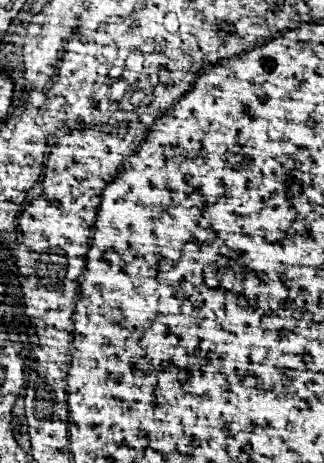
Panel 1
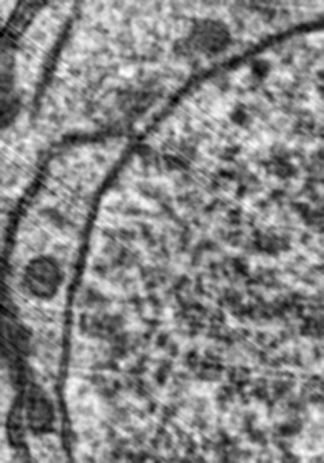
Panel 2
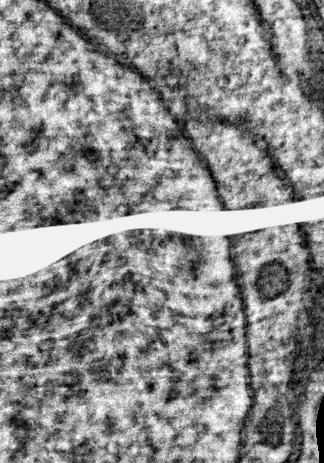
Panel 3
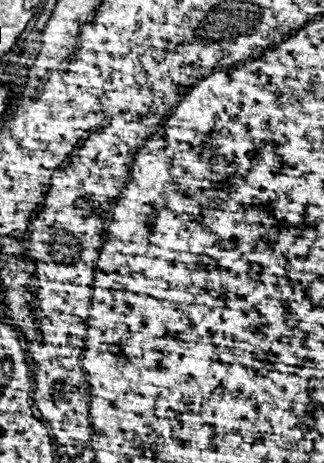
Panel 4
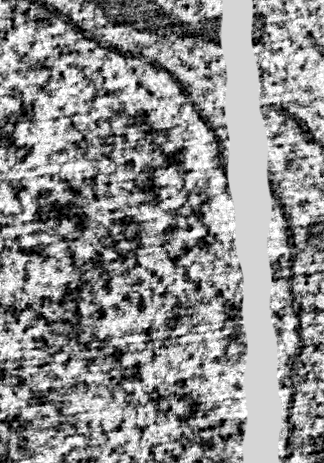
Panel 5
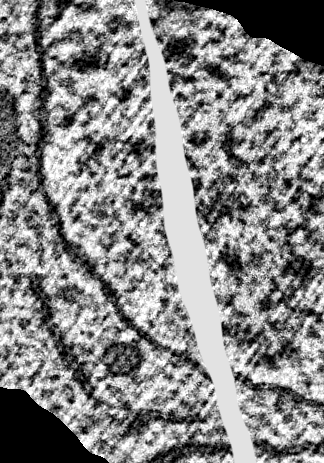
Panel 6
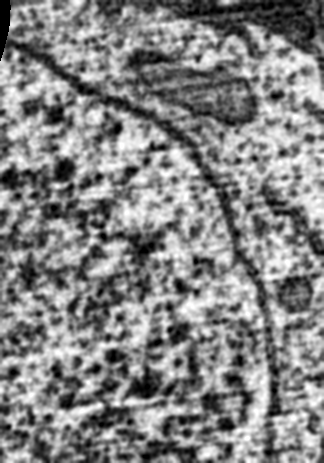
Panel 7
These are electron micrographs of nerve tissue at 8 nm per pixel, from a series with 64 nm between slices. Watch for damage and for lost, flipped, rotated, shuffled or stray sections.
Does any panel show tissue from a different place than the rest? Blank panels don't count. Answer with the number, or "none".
none

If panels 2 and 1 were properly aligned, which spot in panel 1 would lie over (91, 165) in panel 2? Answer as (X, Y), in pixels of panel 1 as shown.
(98, 157)

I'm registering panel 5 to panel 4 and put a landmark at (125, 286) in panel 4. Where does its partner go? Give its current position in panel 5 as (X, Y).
(231, 272)

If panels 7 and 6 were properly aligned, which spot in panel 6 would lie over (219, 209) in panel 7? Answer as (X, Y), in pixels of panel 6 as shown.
(82, 251)

